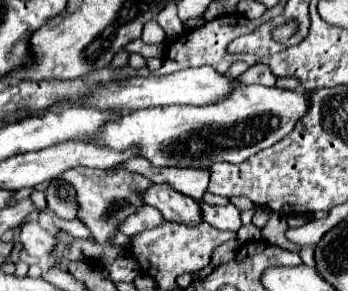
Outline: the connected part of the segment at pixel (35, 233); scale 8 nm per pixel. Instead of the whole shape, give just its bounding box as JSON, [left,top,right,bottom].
[20,222,56,256]

